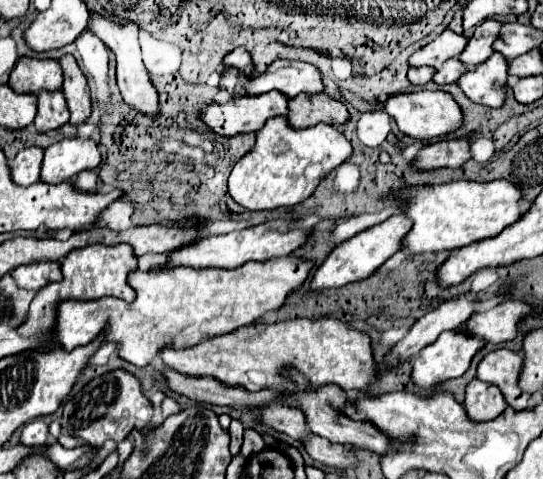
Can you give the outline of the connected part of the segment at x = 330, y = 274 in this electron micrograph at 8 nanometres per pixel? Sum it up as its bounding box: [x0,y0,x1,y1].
[312,215,412,289]

